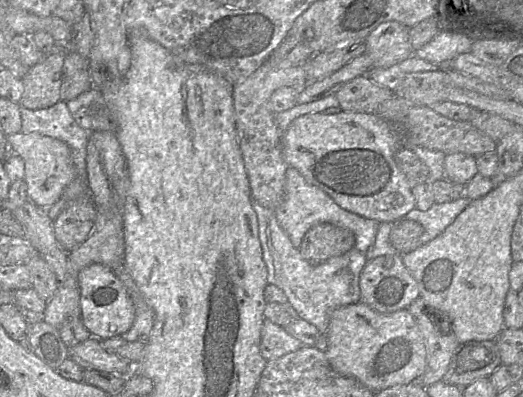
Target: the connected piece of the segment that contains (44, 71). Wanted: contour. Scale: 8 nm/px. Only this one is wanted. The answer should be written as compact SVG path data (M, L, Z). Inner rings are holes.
M56 48L39 63L28 68L23 79L24 92L19 104L28 109L45 109L61 100L63 64L66 49Z

